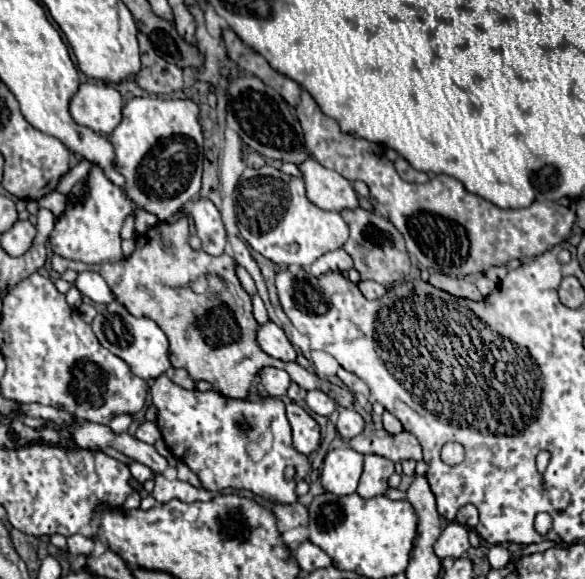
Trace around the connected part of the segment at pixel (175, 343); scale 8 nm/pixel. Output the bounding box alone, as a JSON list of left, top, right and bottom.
[52,216,354,408]

